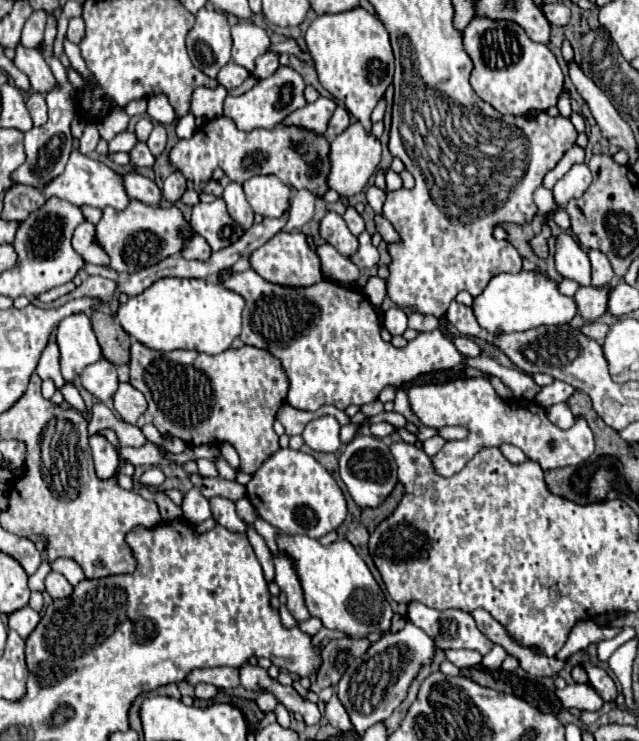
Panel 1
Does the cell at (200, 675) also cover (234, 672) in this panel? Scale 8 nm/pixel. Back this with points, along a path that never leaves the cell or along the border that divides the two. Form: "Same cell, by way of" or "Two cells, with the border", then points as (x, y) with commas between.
Same cell, by way of (217, 672)

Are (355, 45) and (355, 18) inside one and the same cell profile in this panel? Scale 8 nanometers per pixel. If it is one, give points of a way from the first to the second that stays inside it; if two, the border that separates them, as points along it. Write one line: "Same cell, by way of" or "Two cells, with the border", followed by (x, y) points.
Same cell, by way of (353, 43)

